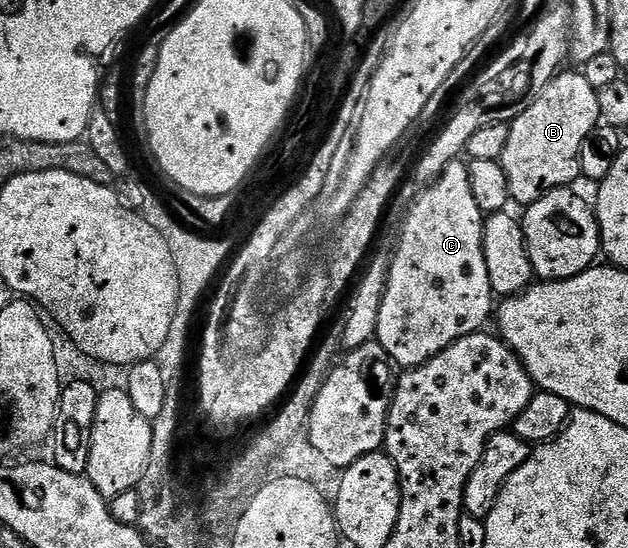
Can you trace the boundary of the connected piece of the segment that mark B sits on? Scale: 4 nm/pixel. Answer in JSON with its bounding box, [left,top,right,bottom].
[500,70,600,204]

